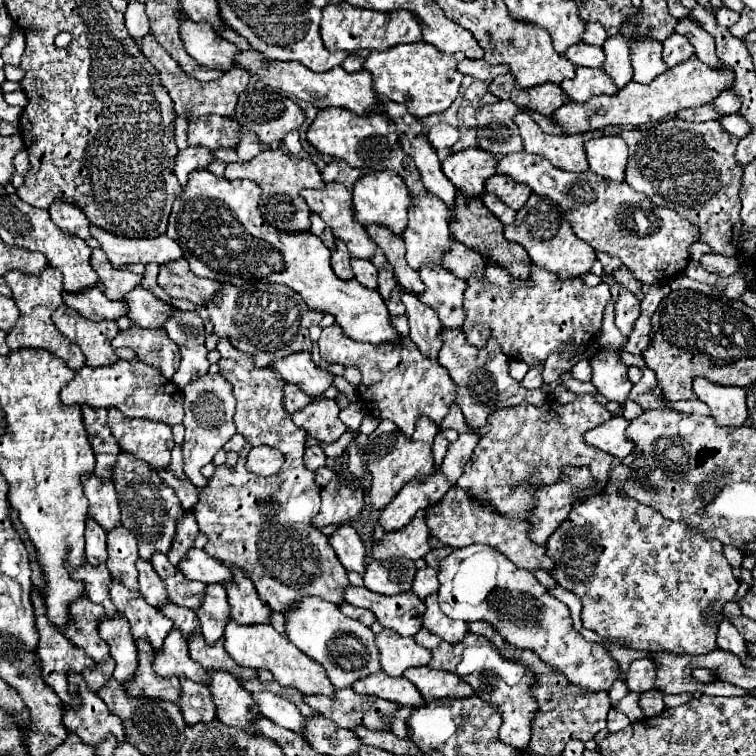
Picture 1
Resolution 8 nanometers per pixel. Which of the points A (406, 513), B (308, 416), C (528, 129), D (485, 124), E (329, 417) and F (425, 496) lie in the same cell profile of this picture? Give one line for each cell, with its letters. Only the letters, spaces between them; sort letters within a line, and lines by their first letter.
A F
B E
C
D

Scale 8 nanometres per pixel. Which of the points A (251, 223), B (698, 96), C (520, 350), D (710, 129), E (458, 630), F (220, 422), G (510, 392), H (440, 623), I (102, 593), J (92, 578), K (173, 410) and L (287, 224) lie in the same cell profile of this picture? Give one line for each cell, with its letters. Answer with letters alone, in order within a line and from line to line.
A
B
C
D
E H
F
G
I J
K
L

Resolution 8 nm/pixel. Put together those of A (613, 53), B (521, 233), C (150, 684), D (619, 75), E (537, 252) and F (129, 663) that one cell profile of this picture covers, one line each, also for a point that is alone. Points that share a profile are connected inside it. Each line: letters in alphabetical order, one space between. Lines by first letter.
A D
B E
C
F

